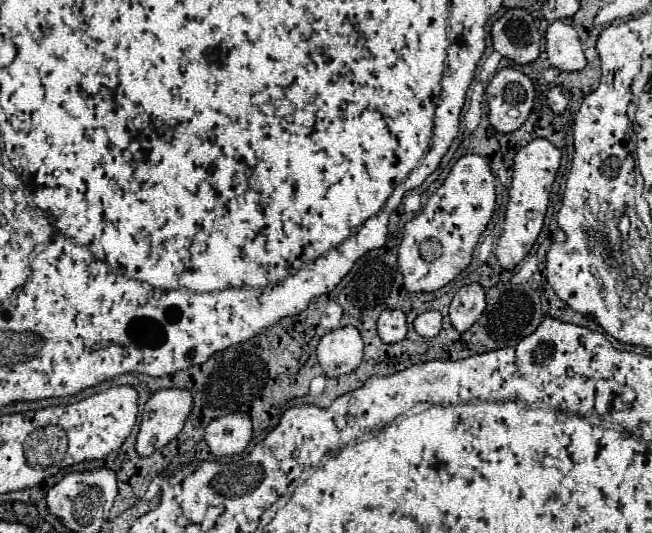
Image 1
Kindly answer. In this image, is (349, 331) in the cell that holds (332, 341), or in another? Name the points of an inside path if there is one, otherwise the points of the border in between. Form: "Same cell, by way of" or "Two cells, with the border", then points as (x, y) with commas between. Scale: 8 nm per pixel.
Same cell, by way of (342, 335)

